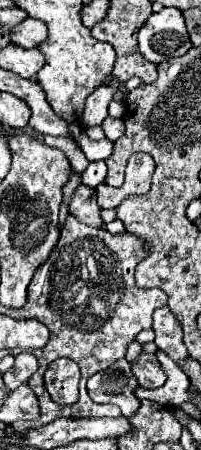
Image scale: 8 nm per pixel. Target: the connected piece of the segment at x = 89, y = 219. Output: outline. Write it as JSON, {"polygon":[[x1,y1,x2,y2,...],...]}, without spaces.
{"polygon":[[79,185,71,197,71,215,75,215,77,221,81,221,83,225,89,225,89,227,101,227,103,221,99,217,99,207,95,203,95,189,91,187,85,187,85,185]]}

